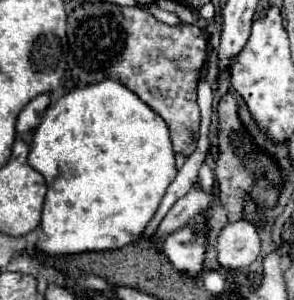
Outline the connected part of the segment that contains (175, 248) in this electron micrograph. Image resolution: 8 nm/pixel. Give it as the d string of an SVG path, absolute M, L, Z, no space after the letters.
M184 228L174 232L164 240L164 254L172 262L174 268L194 276L202 272L204 262L204 238L194 234L192 230Z

